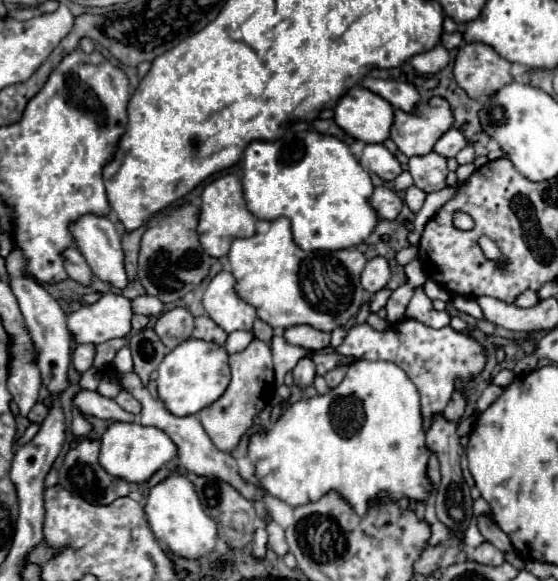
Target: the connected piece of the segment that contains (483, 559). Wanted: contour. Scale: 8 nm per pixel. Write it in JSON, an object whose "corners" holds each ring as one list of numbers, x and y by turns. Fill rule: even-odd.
{"corners":[[483,543,479,545,475,551,473,551,473,561,477,563,483,563,483,565,501,565,505,559,503,559,503,553,493,545,493,543]]}

